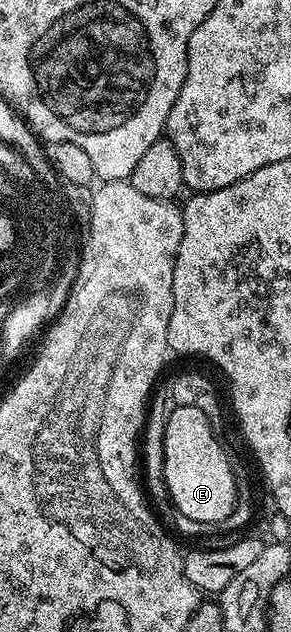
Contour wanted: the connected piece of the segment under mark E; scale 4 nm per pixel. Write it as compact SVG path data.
M175 406L172 417L168 417L168 425L164 429L164 477L166 488L170 491L170 499L192 521L200 525L206 523L225 524L237 501L237 489L234 484L231 456L226 456L219 436L209 423L208 417L194 406Z

